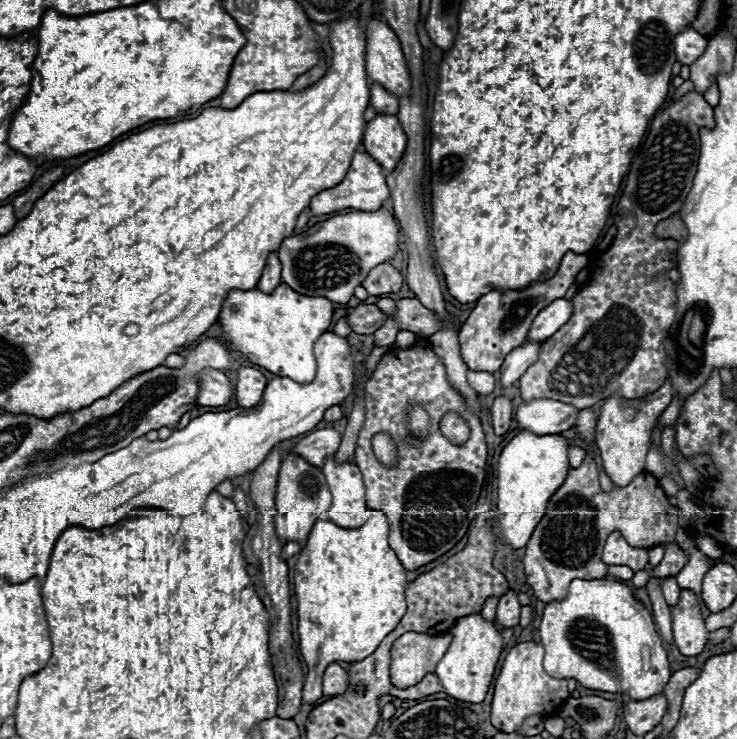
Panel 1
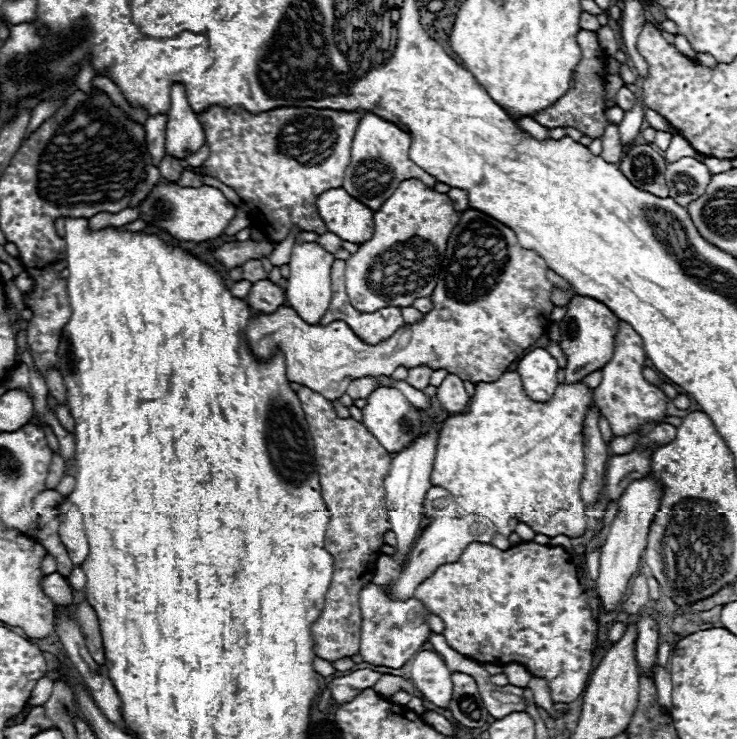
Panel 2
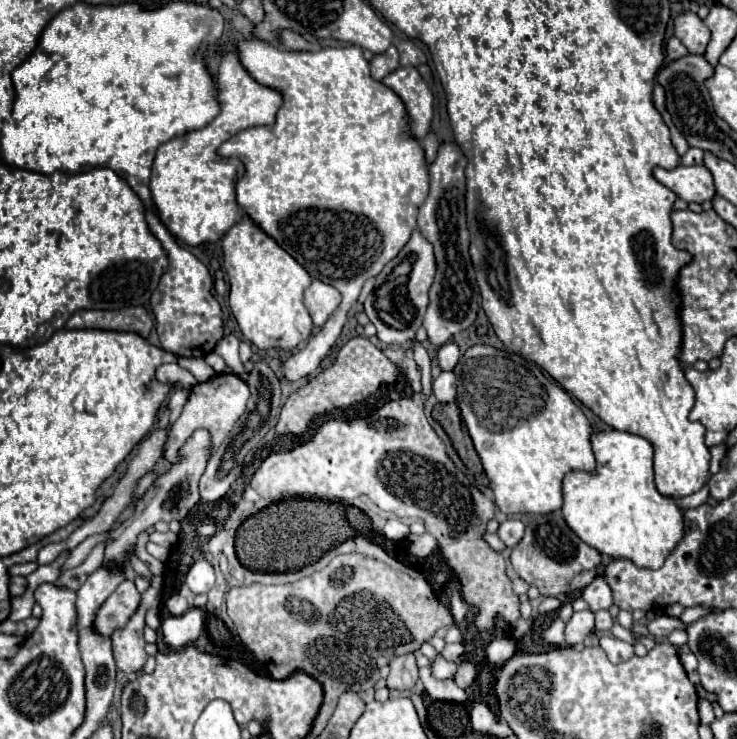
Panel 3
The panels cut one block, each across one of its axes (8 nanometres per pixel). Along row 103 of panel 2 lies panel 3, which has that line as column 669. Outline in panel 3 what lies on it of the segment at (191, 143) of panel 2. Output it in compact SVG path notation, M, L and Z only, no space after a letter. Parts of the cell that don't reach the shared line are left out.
M676 166L674 170L654 168L654 178L686 202L706 202L716 198L712 174L704 166Z

